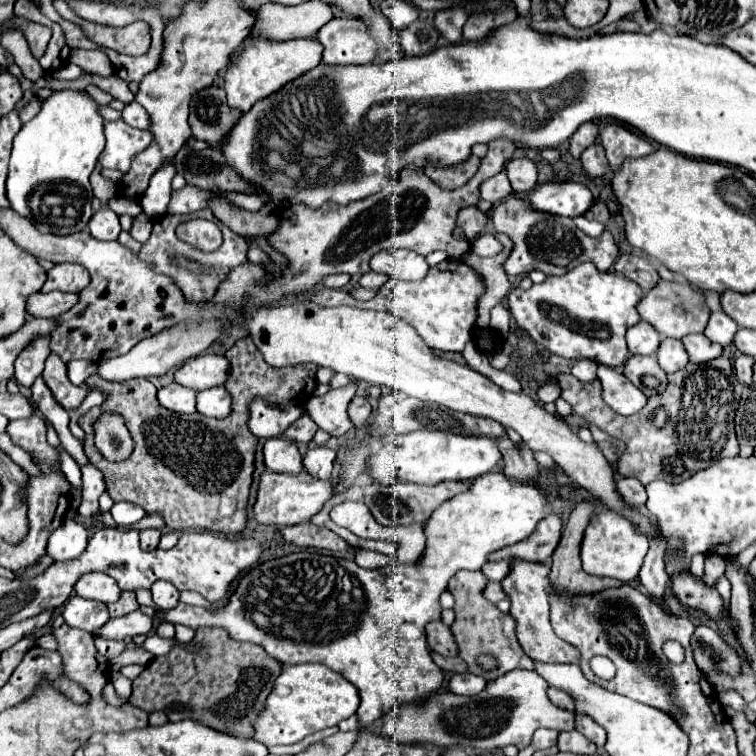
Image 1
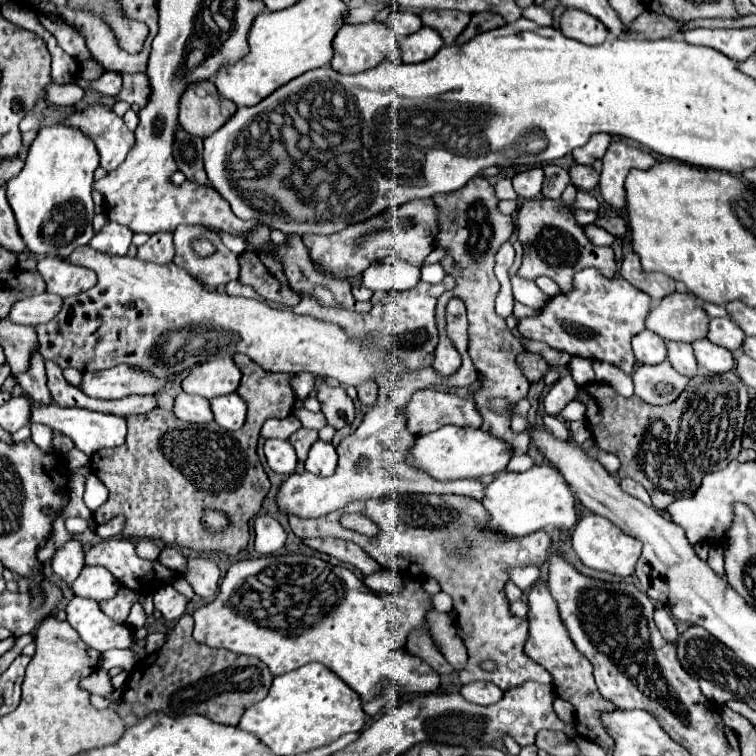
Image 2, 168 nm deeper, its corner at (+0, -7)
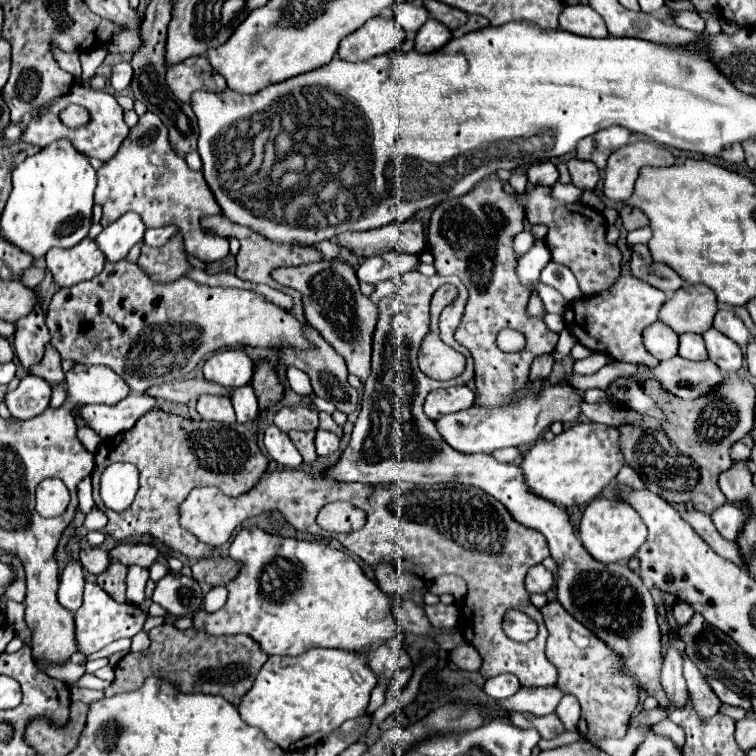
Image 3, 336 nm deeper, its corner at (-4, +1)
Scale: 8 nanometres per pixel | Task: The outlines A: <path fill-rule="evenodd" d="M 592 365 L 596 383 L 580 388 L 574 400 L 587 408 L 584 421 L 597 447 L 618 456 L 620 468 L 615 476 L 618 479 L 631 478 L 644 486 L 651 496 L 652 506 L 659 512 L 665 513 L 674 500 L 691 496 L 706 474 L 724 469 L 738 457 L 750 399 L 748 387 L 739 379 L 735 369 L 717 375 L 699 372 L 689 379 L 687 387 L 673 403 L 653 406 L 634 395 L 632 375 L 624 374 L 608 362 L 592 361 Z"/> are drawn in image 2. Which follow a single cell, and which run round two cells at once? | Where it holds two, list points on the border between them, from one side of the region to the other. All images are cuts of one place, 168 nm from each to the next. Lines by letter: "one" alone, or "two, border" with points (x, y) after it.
A: two, border (596, 383), (602, 382), (608, 385), (618, 395), (625, 398), (634, 395)

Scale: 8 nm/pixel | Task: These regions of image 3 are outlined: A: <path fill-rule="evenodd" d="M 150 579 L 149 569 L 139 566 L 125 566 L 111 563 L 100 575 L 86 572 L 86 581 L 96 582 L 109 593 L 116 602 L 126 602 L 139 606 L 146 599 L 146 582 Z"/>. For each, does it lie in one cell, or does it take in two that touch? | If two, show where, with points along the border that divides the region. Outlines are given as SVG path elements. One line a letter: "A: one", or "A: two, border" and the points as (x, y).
A: two, border (128, 567), (125, 576), (126, 600)

